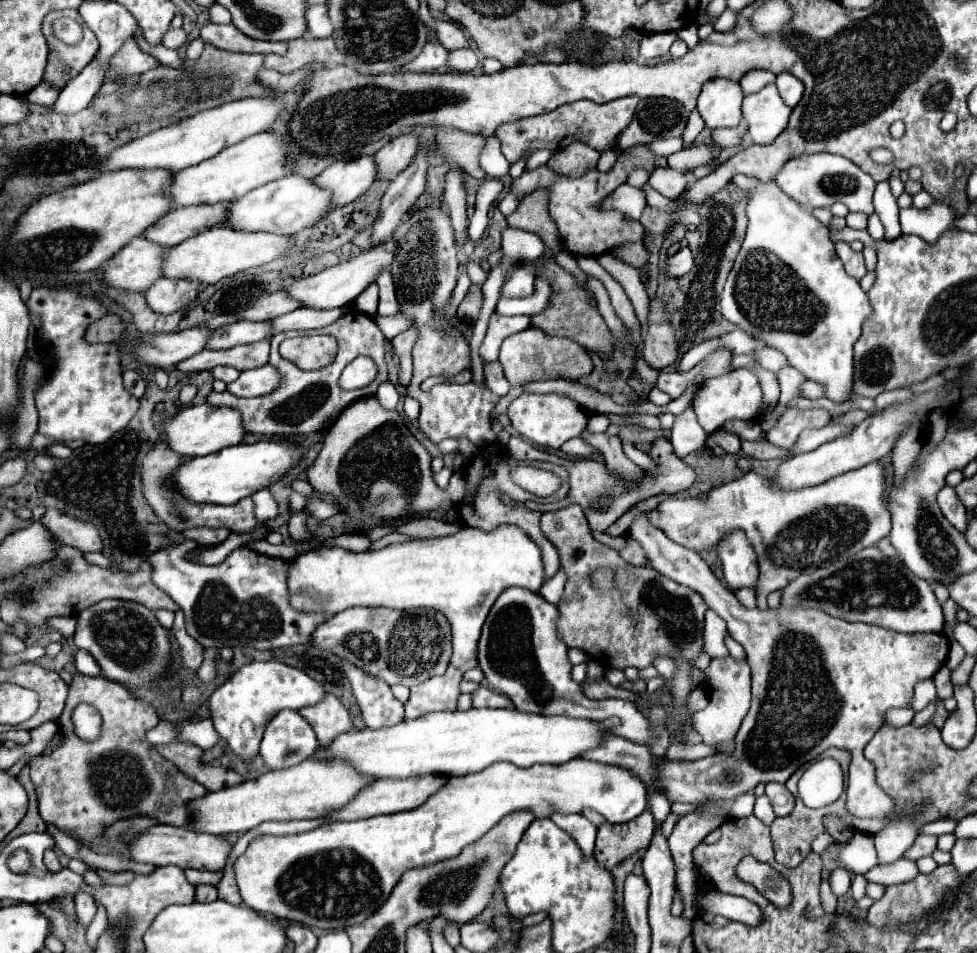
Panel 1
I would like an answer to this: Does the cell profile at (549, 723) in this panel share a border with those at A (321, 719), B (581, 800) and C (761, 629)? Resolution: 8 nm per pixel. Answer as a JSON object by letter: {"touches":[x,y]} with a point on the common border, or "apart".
{"A":{"touches":[338,736]},"B":{"touches":[515,765]},"C":{"touches":[598,746]}}

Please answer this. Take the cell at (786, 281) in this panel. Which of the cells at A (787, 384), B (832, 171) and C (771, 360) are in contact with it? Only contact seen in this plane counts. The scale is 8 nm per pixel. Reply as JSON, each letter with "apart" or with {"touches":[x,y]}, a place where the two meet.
{"A":{"touches":[798,371]},"B":{"touches":[789,195]},"C":{"touches":[778,351]}}

